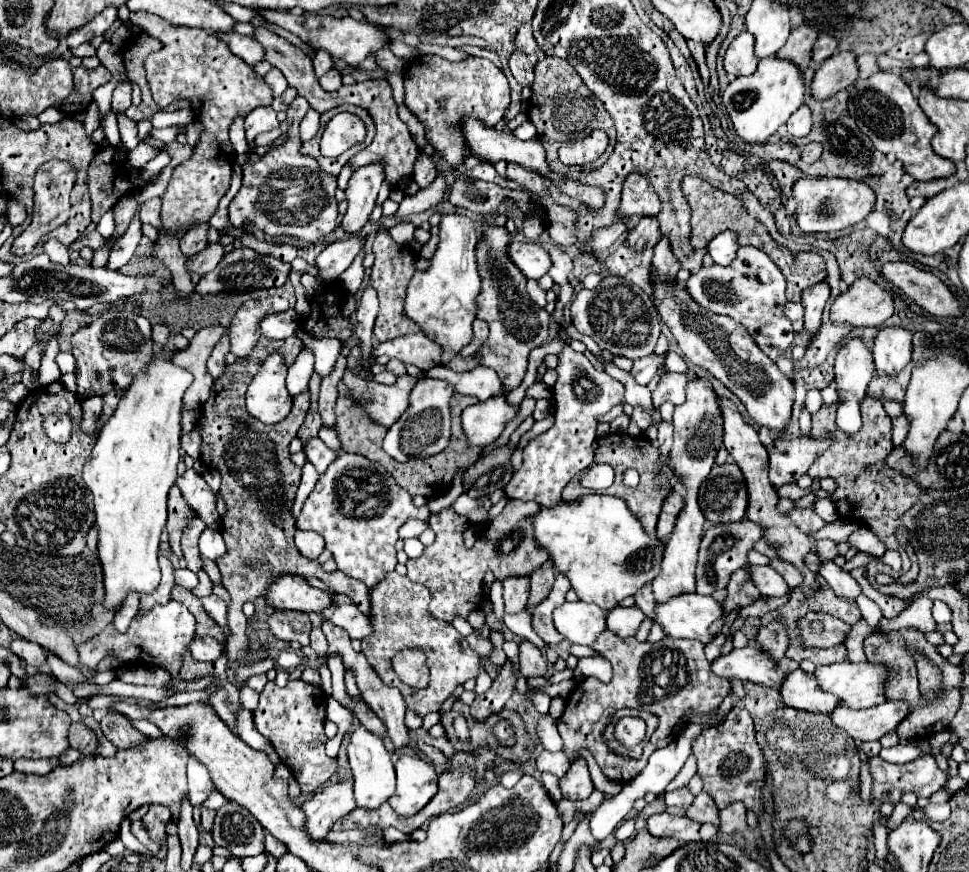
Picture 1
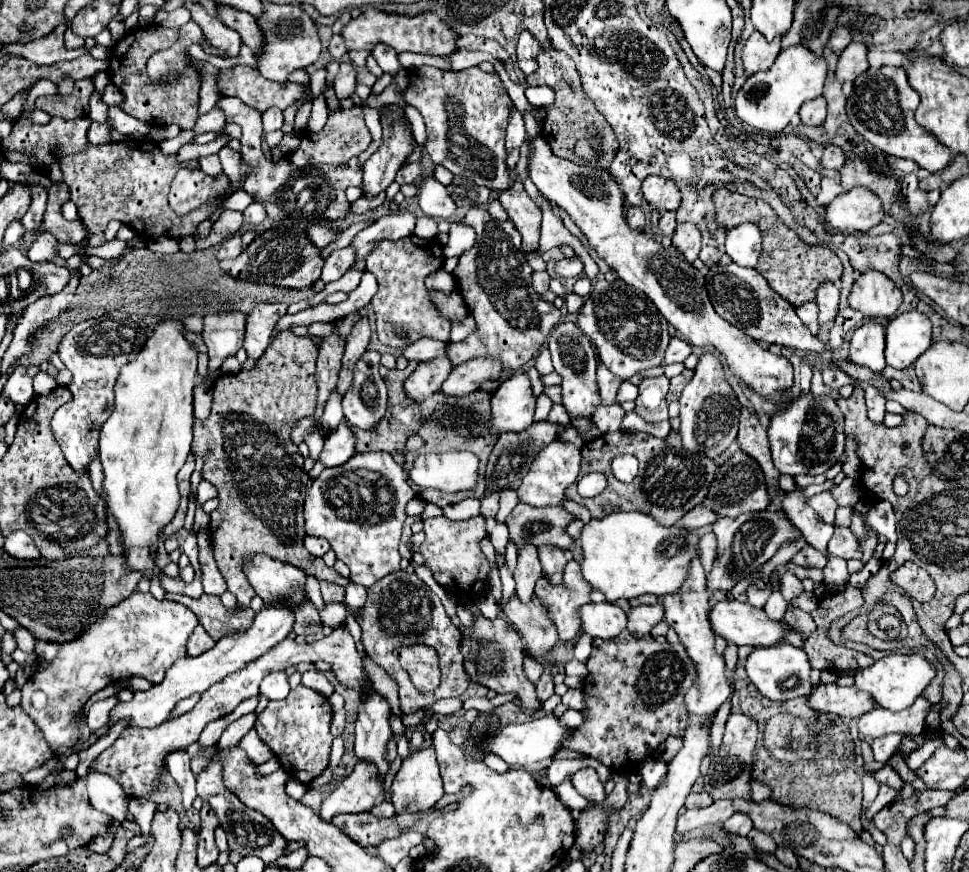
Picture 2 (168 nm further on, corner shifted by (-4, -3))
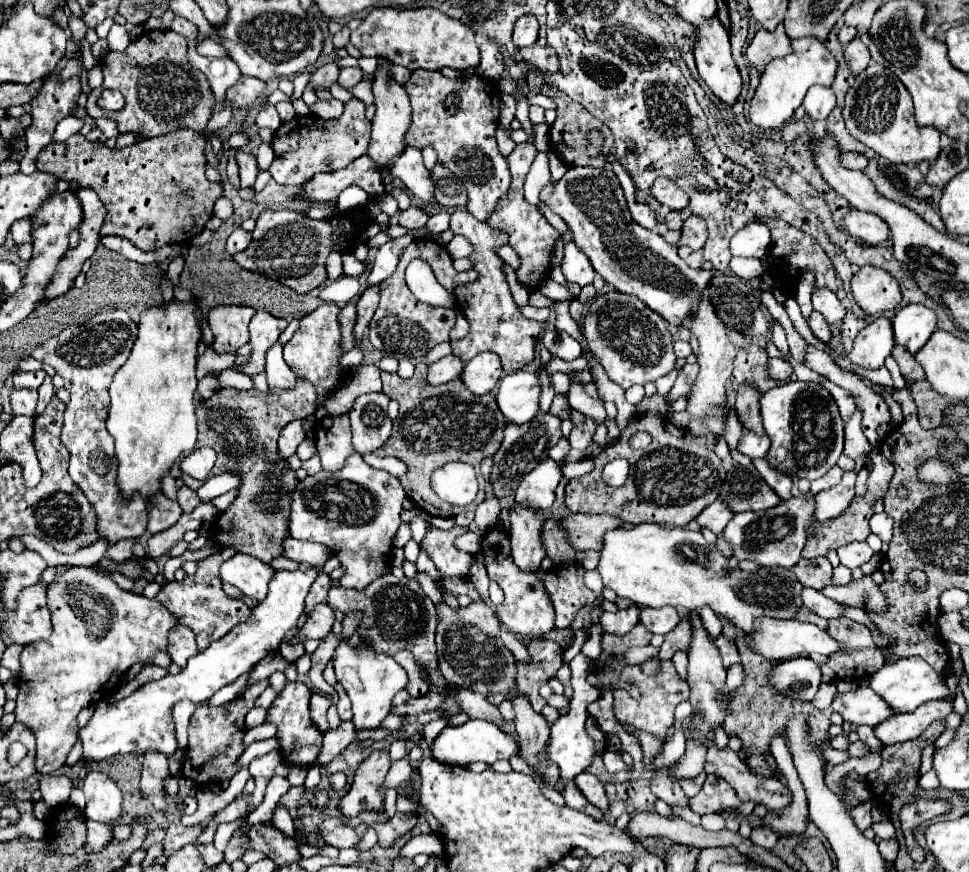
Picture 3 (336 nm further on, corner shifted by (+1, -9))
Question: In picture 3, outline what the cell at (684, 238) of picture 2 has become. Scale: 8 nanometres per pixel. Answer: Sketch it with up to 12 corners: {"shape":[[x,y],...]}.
{"shape":[[704,217],[684,221],[680,245],[702,249],[708,239]]}

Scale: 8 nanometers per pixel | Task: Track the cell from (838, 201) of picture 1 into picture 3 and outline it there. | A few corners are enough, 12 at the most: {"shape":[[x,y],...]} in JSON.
{"shape":[[852,209],[844,227],[852,237],[878,245],[890,237],[878,215]]}

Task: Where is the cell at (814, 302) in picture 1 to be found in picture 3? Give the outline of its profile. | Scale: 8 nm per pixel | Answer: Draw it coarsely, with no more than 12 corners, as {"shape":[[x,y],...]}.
{"shape":[[816,289],[812,305],[828,323],[840,323],[846,307],[830,289]]}

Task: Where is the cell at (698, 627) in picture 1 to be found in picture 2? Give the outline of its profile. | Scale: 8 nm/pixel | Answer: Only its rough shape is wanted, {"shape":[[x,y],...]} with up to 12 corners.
{"shape":[[717,601],[709,623],[717,637],[769,647],[789,631],[749,603]]}

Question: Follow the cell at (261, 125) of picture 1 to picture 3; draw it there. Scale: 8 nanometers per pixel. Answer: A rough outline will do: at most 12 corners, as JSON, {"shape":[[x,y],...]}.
{"shape":[[274,105],[262,107],[256,115],[258,127],[276,131],[280,117]]}

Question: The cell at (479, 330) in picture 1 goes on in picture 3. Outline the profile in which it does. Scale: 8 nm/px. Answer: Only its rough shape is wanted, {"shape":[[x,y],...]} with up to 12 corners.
{"shape":[[458,315],[456,325],[450,331],[450,339],[464,337],[468,333],[468,321]]}

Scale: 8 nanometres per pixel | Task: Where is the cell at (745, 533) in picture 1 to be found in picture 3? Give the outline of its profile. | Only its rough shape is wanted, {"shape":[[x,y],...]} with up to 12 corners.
{"shape":[[814,495],[734,515],[722,535],[738,561],[800,561]]}

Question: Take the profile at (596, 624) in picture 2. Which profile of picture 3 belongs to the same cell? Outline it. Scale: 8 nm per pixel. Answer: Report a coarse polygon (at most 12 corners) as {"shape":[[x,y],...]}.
{"shape":[[638,605],[602,613],[604,633],[626,635],[640,621]]}

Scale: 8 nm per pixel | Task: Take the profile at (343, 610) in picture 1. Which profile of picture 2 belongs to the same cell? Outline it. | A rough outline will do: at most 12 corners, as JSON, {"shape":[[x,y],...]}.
{"shape":[[329,603],[321,611],[321,623],[331,629],[343,627],[349,613],[361,609],[345,603]]}

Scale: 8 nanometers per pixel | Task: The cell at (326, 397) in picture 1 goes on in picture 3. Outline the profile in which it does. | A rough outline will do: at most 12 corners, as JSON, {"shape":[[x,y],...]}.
{"shape":[[380,285],[370,287],[360,295],[358,321],[354,335],[360,347],[362,333],[368,327],[378,301]]}

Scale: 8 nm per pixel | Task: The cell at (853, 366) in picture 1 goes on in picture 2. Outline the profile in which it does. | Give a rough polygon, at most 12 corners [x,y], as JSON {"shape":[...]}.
{"shape":[[875,321],[857,327],[847,361],[881,373],[885,327]]}

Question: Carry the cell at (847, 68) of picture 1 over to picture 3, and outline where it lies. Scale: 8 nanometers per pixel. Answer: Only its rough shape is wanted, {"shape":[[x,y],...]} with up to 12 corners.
{"shape":[[854,37],[844,57],[854,75],[860,75],[868,63],[868,47]]}

